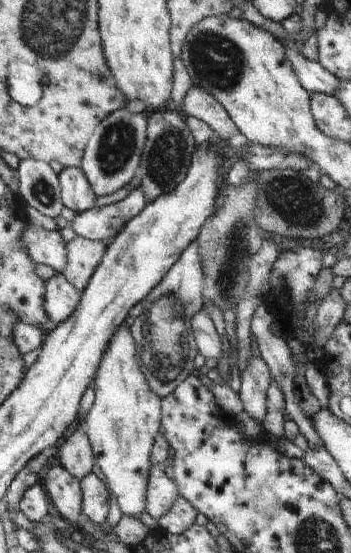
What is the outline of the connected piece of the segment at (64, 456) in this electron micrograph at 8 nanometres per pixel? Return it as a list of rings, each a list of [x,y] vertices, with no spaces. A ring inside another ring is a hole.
[[[82,427],[77,428],[59,449],[59,463],[76,479],[92,473],[95,457]]]

